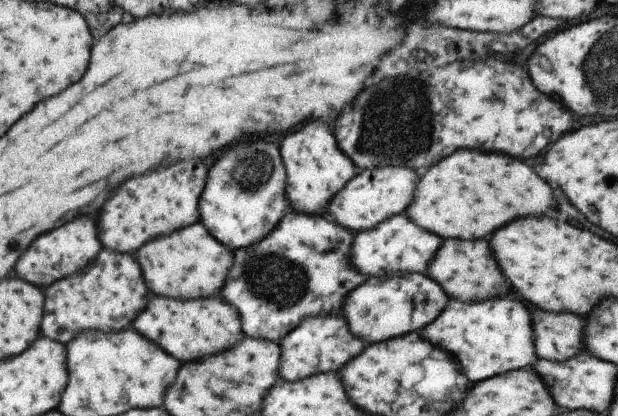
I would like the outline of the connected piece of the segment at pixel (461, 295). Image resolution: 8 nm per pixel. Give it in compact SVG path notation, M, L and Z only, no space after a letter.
M445 239L429 263L426 273L432 277L448 293L452 299L462 302L480 302L508 294L510 284L498 268L492 250L488 248L488 240L454 240Z

